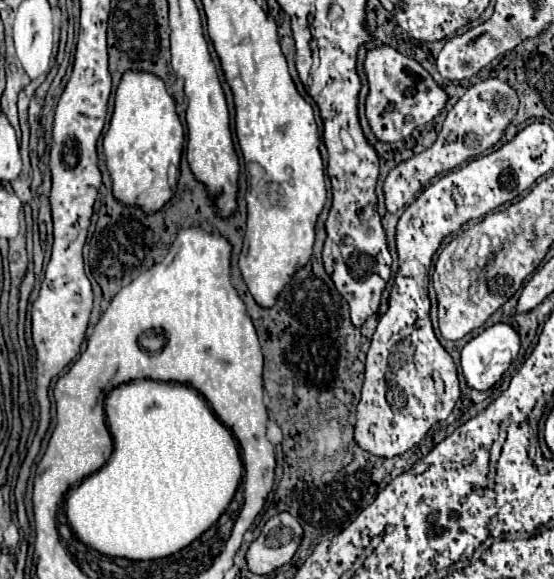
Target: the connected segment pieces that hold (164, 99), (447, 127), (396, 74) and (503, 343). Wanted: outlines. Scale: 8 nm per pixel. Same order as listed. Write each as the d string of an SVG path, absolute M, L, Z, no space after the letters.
M133 70L125 72L115 94L115 110L109 122L109 130L103 138L103 152L113 180L113 196L125 206L139 206L145 214L159 212L175 194L183 136L183 126L175 112L175 100L167 94L165 84L153 74Z
M498 78L473 84L457 100L457 104L447 112L447 120L441 128L435 144L429 146L427 150L415 154L413 158L397 164L393 170L389 170L389 174L385 176L385 182L383 182L387 212L397 212L405 204L409 204L415 198L415 194L429 182L429 178L435 178L441 172L453 170L459 164L463 164L465 160L481 156L483 152L493 148L499 142L505 126L513 120L517 106L519 106L519 100L517 100L515 90Z
M387 44L367 50L365 74L369 82L365 116L379 142L403 140L417 126L433 120L447 102L445 92L437 86L437 82L429 76L429 72L419 62L399 54L395 48Z
M497 322L489 328L485 328L475 338L471 338L461 350L461 368L465 374L467 386L471 386L475 390L489 390L503 376L503 372L511 366L519 348L521 348L519 332L511 324L505 324L505 322Z

